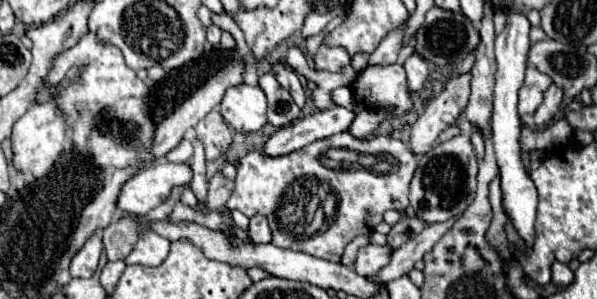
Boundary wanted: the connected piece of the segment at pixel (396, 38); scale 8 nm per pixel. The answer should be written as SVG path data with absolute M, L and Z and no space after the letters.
M401 25L401 27L395 27L391 29L383 41L379 43L379 47L371 53L369 57L369 63L381 63L381 65L389 65L389 63L397 63L397 57L399 57L399 51L403 47L403 35L405 35L405 27L407 25Z

